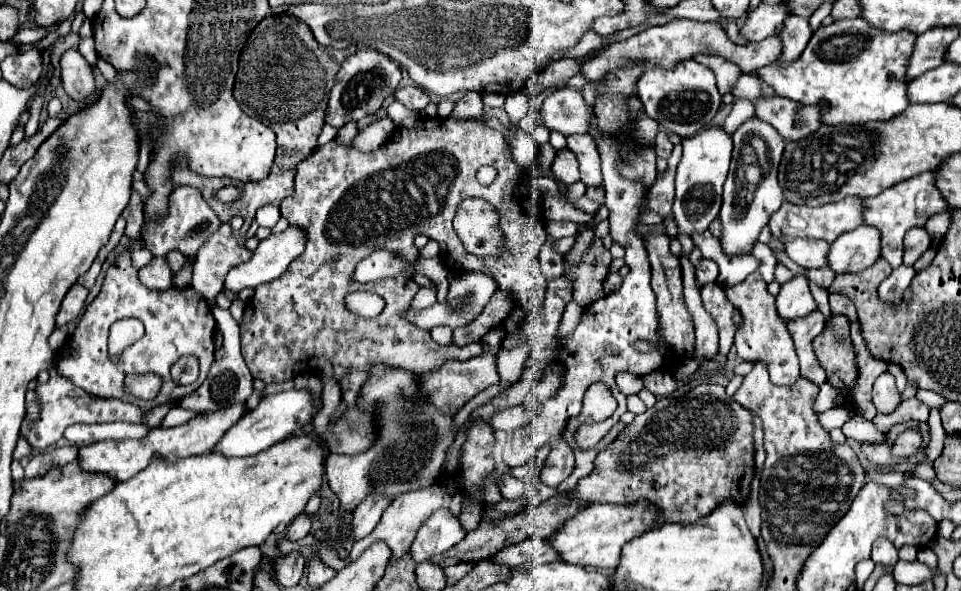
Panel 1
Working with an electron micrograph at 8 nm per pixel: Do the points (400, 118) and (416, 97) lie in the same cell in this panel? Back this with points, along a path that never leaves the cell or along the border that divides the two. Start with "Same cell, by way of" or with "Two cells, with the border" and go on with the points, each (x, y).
Two cells, with the border (396, 99), (399, 99), (407, 108), (410, 108), (411, 110), (414, 110), (415, 112), (419, 113)

